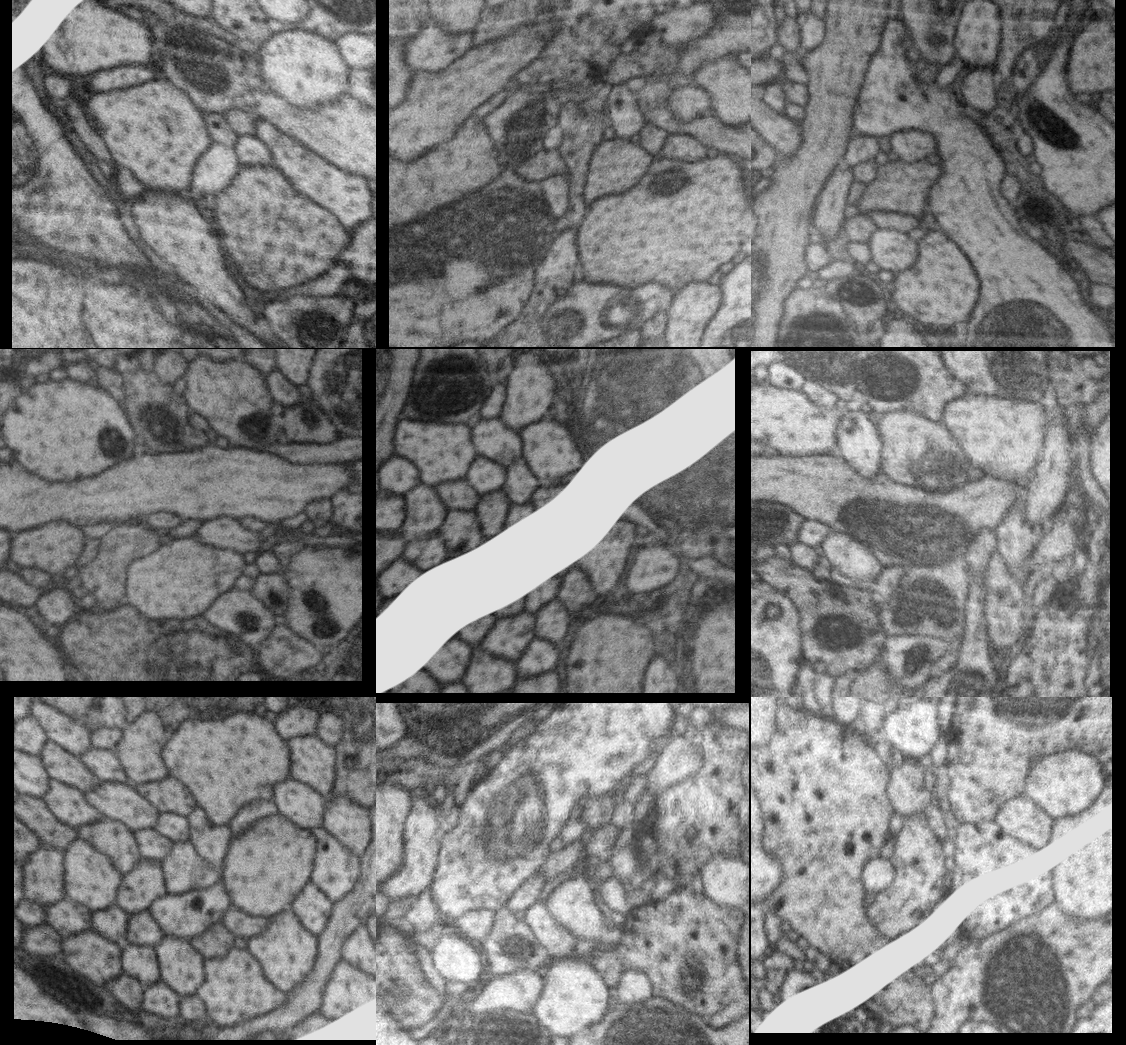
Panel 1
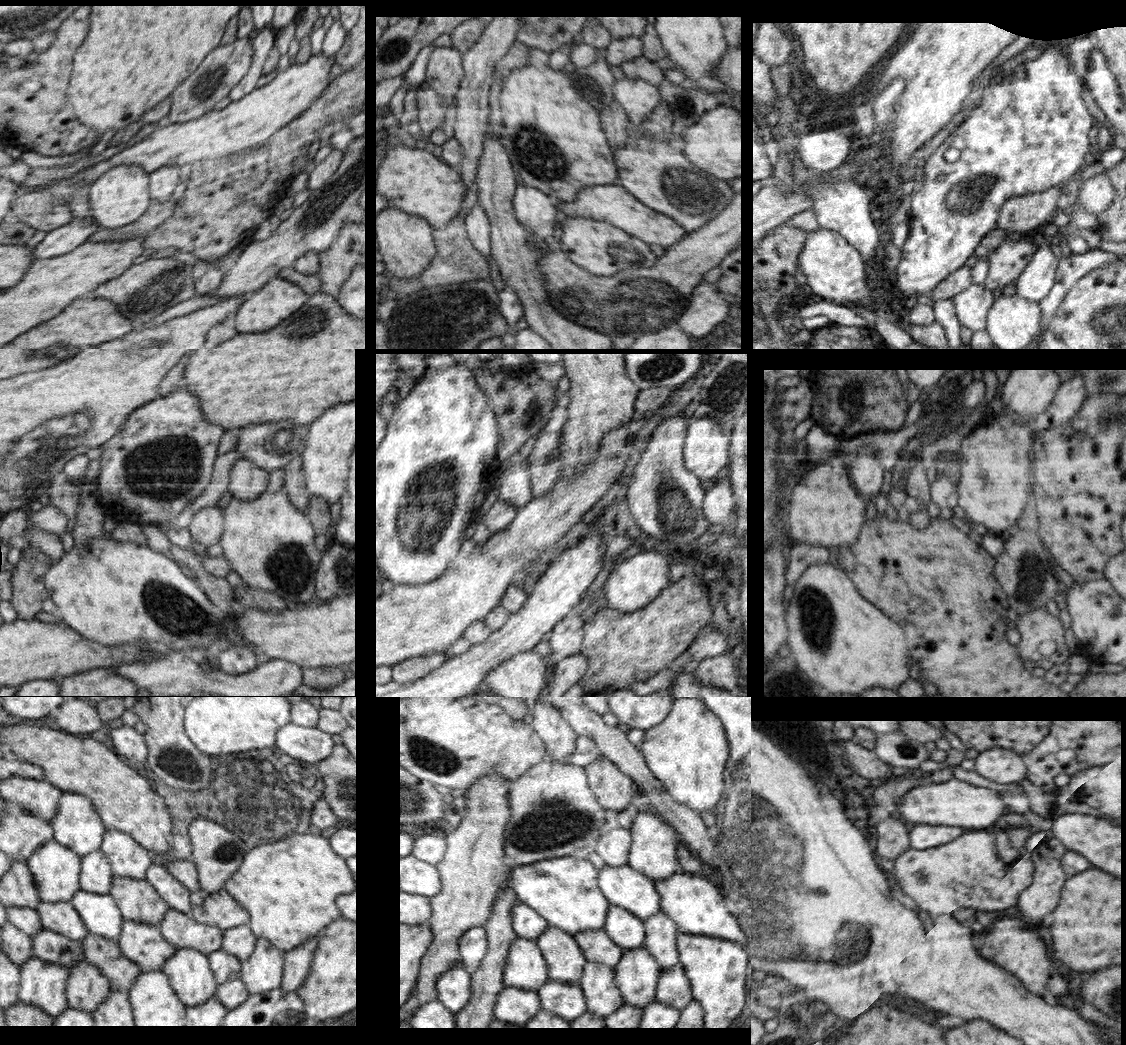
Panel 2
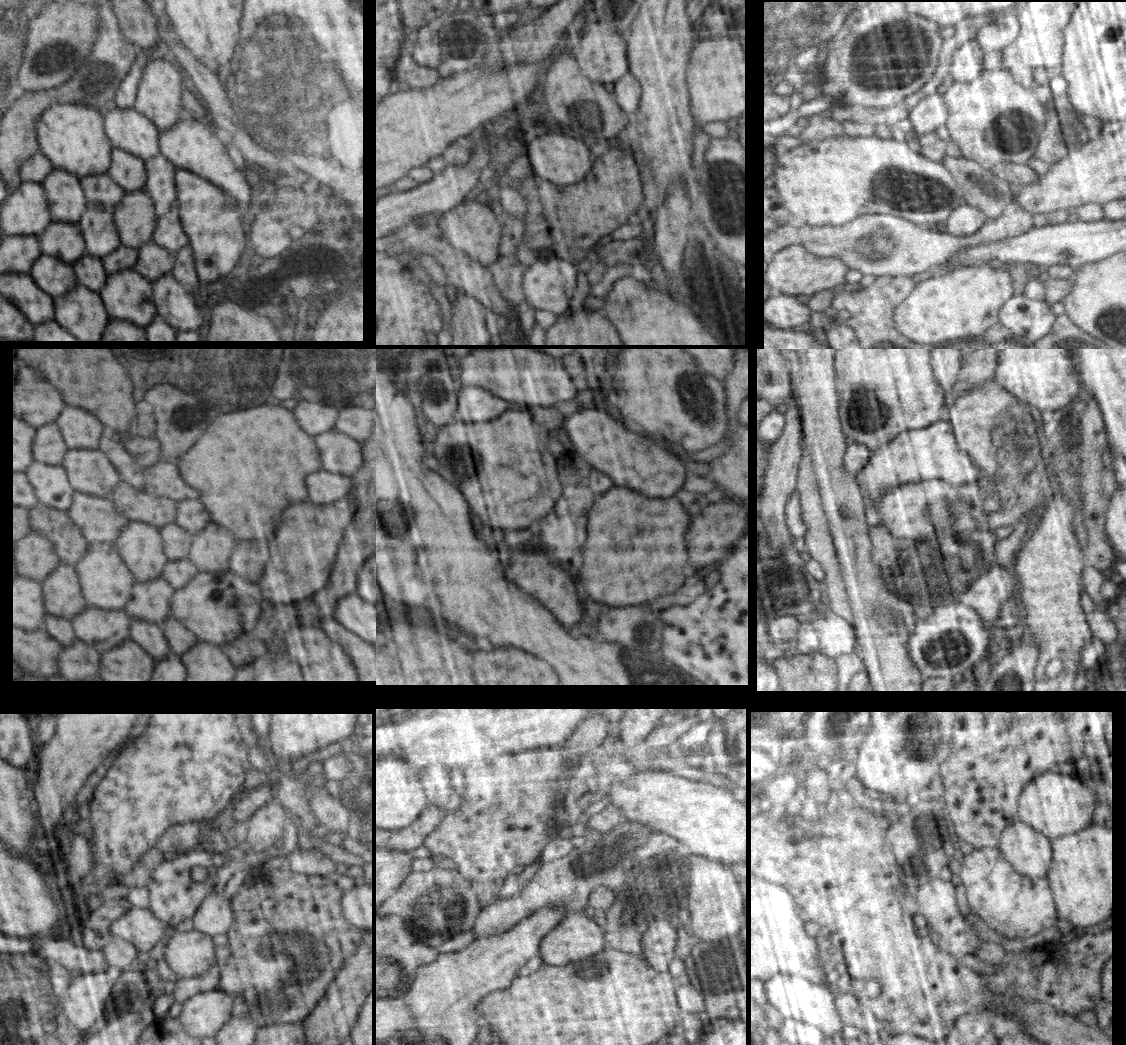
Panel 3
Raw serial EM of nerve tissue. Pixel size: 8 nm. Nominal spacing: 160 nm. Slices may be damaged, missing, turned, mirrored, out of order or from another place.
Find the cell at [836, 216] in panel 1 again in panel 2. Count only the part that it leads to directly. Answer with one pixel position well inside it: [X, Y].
[548, 721]

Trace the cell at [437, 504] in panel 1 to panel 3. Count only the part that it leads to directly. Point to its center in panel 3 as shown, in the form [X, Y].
[66, 190]

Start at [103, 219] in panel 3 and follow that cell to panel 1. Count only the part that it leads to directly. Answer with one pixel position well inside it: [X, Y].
[464, 533]

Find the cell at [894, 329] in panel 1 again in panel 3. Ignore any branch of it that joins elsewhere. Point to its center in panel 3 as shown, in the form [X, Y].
[160, 96]

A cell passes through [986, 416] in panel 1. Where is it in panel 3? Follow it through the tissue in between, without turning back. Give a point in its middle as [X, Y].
[932, 454]

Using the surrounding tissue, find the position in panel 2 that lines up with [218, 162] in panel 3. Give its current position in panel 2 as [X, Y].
[720, 922]

